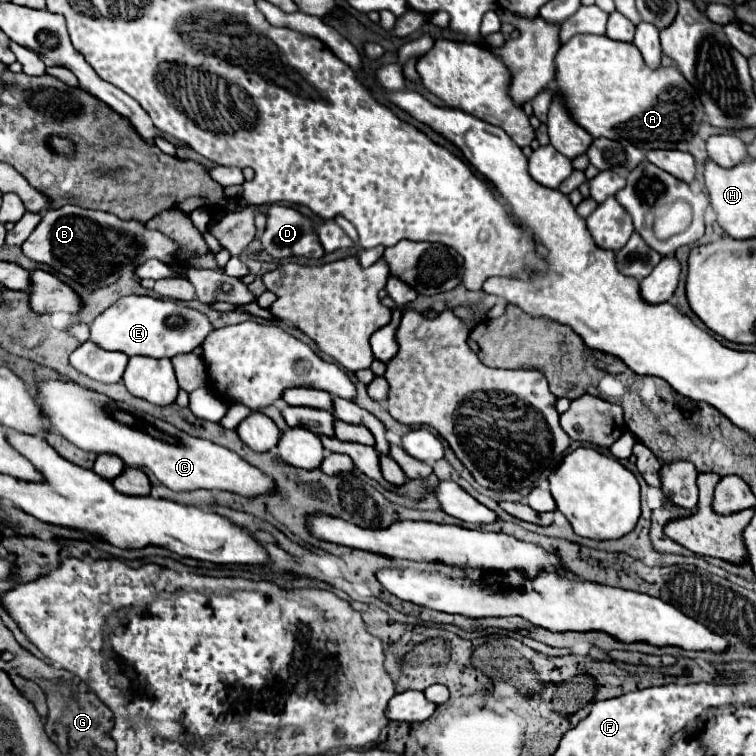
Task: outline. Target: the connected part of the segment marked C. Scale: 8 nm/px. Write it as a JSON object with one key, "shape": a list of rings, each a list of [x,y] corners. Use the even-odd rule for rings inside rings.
{"shape":[[[43,381],[35,387],[45,419],[73,445],[93,451],[97,455],[117,455],[127,467],[147,467],[165,487],[173,491],[221,489],[241,497],[273,495],[277,491],[273,477],[261,473],[257,467],[243,461],[237,453],[215,445],[207,439],[197,439],[181,429],[139,413],[125,403],[117,403],[107,395],[95,393],[71,381]]]}

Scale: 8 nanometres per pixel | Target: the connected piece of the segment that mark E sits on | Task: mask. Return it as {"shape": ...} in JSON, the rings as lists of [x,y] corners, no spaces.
{"shape":[[[127,295],[93,321],[91,341],[107,351],[121,351],[129,357],[145,355],[153,359],[173,359],[175,355],[185,355],[201,347],[211,331],[213,325],[209,323],[207,315],[191,307],[185,307],[171,299]]]}

